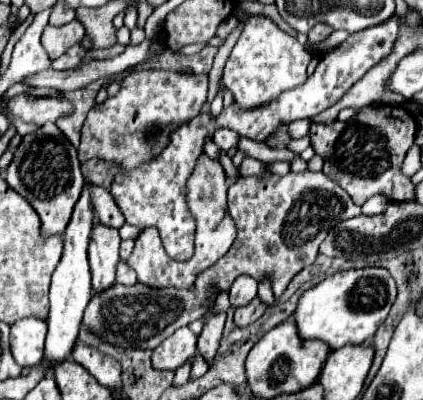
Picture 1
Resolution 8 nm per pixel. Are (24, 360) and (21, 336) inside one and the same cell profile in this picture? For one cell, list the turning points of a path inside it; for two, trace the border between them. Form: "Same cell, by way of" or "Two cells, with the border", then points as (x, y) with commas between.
Same cell, by way of (21, 349)

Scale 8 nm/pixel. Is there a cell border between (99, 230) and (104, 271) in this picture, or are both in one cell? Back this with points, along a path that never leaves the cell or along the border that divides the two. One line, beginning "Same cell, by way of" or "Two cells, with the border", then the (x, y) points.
Same cell, by way of (103, 251)

